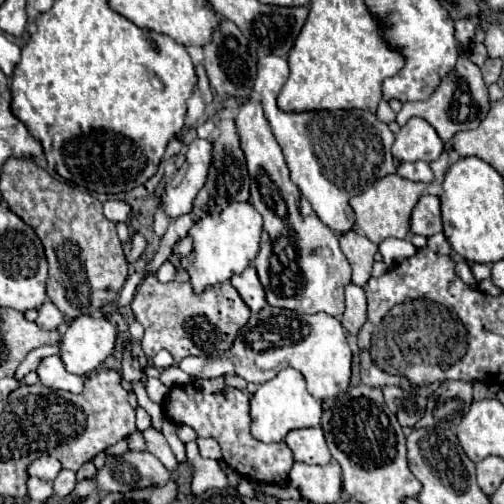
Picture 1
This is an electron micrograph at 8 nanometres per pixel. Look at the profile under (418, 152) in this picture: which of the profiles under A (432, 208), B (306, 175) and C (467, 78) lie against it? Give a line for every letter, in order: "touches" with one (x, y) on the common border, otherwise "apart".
A: apart
B: touches (392, 144)
C: touches (428, 123)

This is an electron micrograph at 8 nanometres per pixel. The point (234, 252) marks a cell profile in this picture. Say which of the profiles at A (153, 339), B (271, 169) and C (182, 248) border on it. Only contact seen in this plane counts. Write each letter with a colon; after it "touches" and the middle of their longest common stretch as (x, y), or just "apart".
A: touches (206, 288)
B: touches (258, 213)
C: touches (185, 254)

